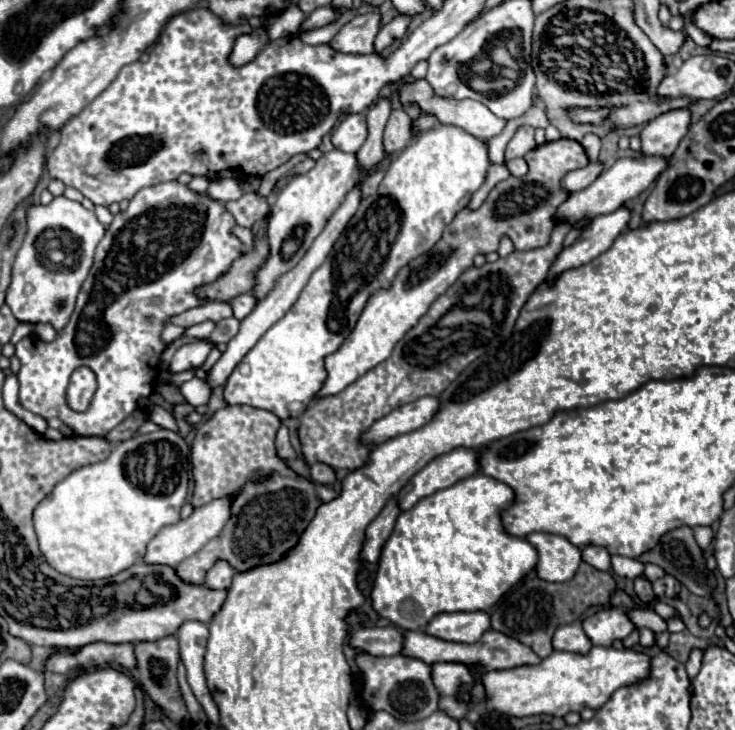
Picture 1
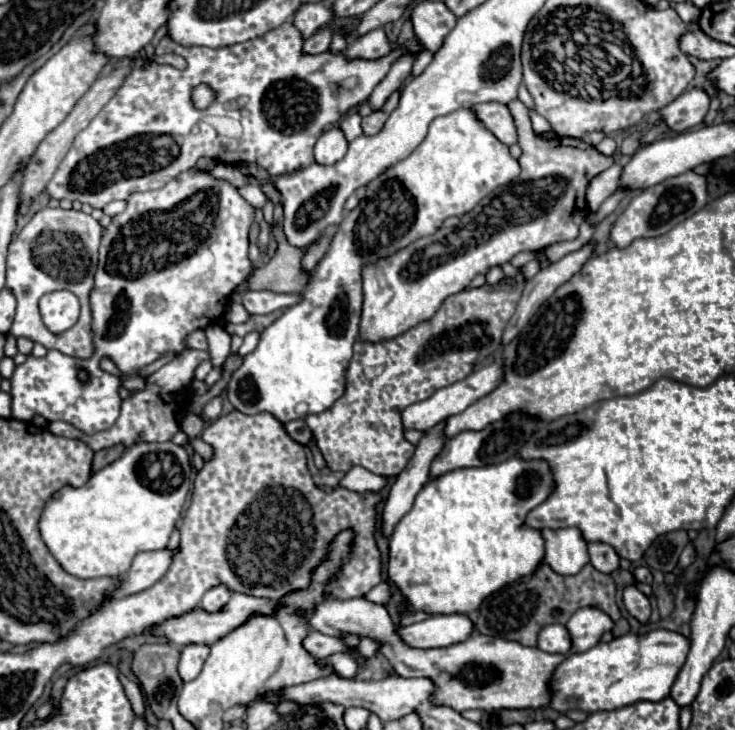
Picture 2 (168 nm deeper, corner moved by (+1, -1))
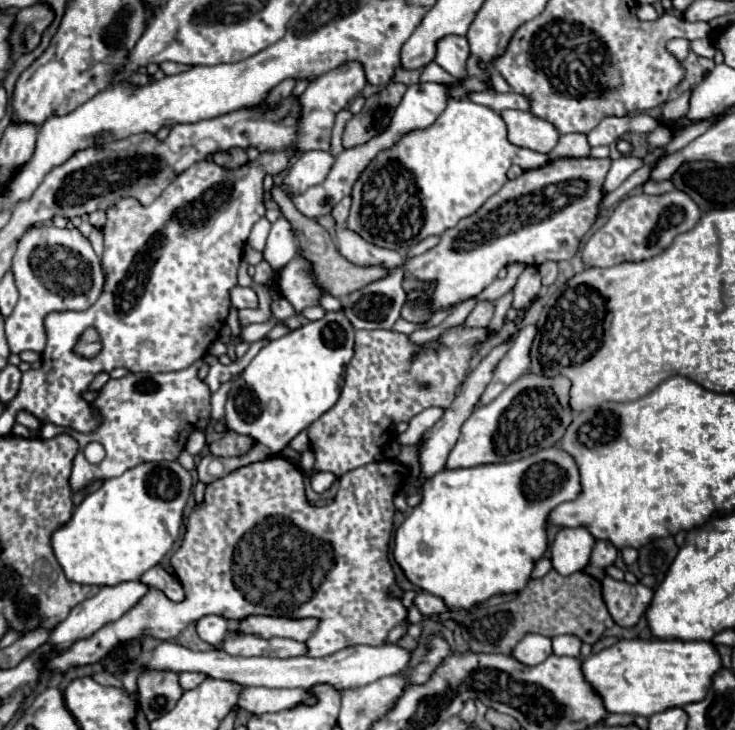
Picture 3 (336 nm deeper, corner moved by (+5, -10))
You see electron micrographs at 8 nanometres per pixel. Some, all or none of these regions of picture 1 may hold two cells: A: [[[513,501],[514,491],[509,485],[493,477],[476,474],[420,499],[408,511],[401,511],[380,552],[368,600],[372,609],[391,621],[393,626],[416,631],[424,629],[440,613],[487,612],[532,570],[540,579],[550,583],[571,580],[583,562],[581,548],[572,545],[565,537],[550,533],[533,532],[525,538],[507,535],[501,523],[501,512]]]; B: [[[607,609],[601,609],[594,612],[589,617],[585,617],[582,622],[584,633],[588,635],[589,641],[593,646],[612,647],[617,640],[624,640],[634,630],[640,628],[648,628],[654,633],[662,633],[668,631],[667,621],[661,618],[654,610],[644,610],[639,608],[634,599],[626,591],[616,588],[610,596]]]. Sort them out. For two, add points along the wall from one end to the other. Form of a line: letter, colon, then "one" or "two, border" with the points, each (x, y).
A: two, border (525, 537), (537, 553), (535, 569)
B: two, border (638, 607), (629, 613), (629, 618), (636, 629)

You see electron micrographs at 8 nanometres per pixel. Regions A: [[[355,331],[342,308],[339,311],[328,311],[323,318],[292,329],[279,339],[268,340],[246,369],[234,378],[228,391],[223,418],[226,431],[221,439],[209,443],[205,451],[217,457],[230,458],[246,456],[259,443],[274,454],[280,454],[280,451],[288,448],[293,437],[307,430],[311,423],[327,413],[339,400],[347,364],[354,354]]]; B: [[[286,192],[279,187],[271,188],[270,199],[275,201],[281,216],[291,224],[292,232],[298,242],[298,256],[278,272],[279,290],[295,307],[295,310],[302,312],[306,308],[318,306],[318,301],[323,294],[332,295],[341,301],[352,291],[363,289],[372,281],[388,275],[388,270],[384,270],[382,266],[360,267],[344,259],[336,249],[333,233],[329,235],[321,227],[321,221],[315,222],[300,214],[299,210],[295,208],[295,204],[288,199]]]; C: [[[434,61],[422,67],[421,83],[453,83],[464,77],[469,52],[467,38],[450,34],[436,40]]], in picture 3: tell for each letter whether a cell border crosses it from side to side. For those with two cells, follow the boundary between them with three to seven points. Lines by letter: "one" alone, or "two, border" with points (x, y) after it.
A: two, border (226, 429), (230, 428), (243, 434), (248, 434), (256, 443)
B: two, border (298, 256), (307, 263), (313, 283), (324, 293)
C: two, border (433, 61), (444, 69), (455, 78)

